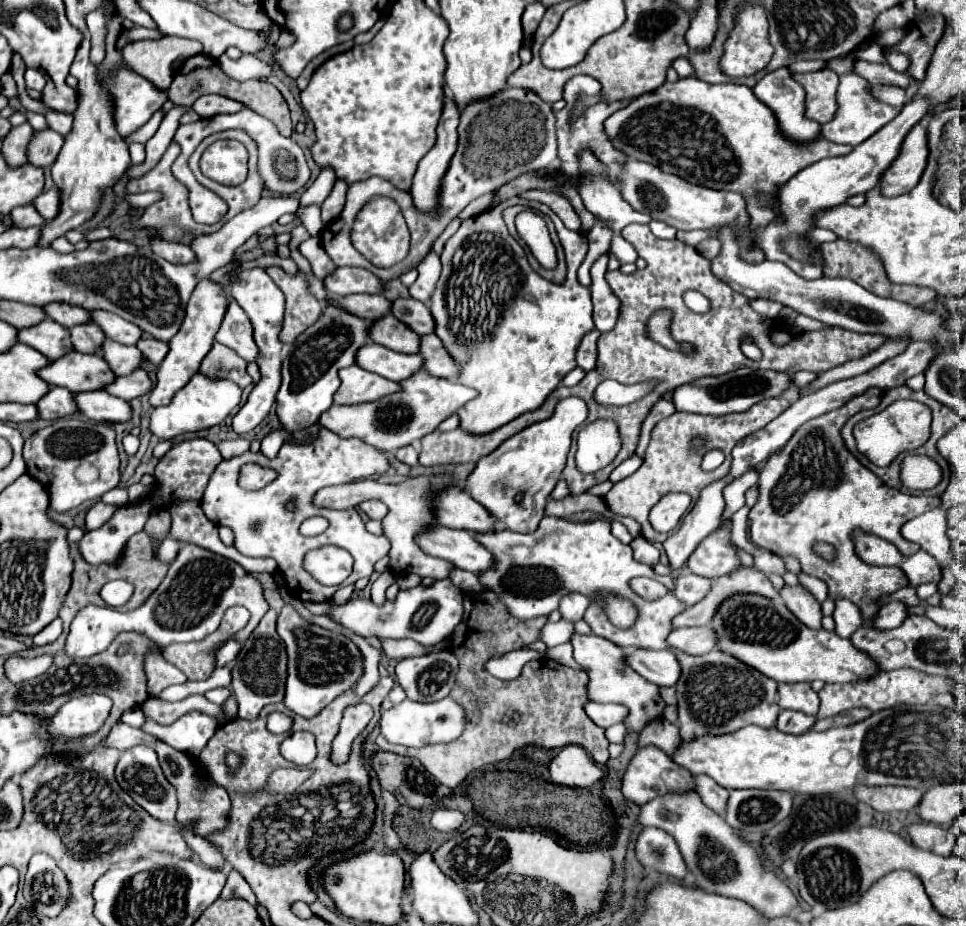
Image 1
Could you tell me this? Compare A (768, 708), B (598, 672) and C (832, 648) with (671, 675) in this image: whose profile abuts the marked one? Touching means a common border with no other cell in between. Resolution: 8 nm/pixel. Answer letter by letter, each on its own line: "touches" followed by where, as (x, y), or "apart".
A: touches (679, 665)
B: touches (639, 673)
C: apart

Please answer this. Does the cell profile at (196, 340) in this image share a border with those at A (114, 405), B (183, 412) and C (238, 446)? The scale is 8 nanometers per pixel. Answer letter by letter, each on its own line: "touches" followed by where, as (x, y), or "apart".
A: apart
B: touches (176, 391)
C: apart

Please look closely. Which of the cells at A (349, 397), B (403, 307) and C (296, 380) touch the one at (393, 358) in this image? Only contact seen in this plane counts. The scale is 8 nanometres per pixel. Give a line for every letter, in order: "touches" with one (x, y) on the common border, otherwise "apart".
A: touches (375, 373)
B: apart
C: touches (357, 350)

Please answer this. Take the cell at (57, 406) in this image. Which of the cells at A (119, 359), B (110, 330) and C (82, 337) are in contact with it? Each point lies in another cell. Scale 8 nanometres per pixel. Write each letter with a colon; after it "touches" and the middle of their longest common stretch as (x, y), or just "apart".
A: apart
B: apart
C: apart

